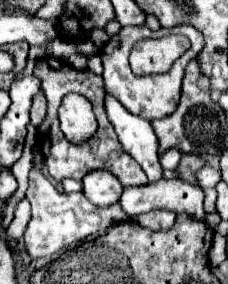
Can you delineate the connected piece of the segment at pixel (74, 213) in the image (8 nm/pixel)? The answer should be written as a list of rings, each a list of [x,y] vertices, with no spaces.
[[[38,169],[30,171],[30,187],[26,191],[26,199],[32,205],[32,219],[26,227],[24,243],[28,253],[36,259],[60,253],[62,250],[70,251],[80,243],[92,241],[106,233],[114,221],[128,219],[118,203],[110,207],[96,207],[86,199],[84,193],[58,193],[58,189]]]

